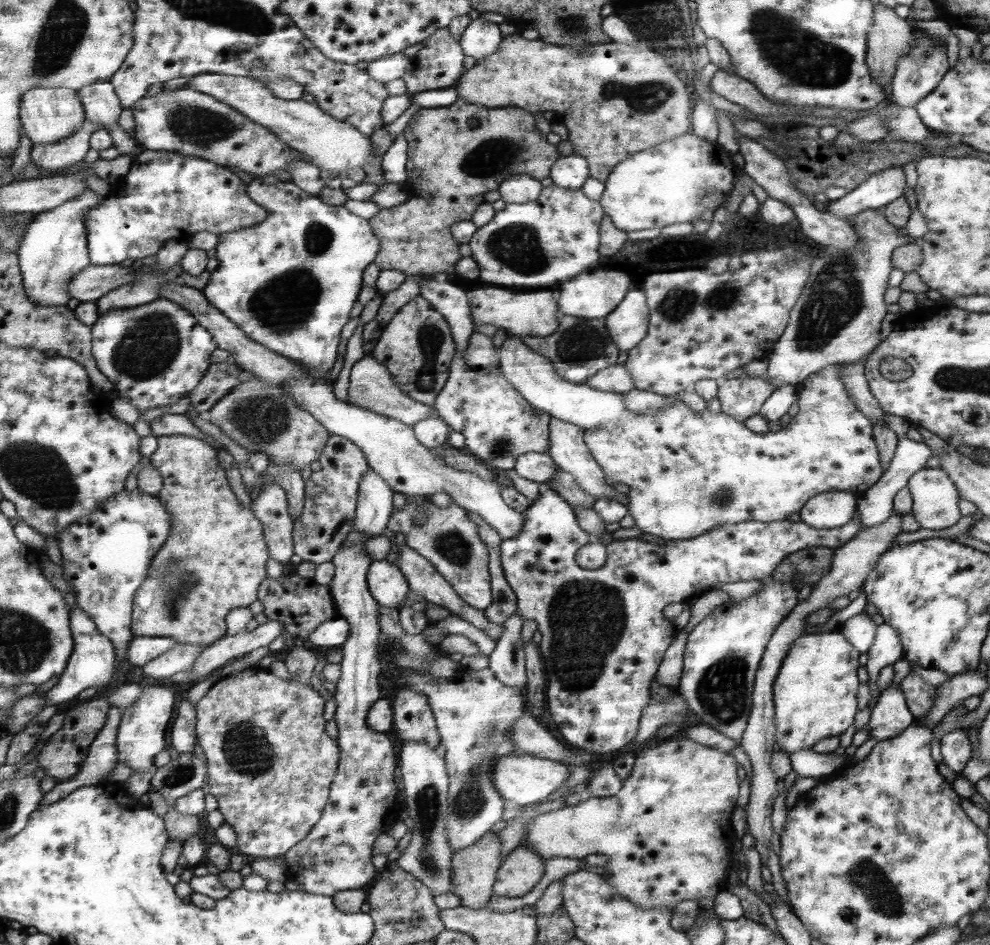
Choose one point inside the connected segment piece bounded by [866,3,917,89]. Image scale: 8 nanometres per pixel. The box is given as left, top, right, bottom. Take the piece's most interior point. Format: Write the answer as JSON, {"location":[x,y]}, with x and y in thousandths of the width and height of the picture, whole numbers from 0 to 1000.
{"location":[899,39]}

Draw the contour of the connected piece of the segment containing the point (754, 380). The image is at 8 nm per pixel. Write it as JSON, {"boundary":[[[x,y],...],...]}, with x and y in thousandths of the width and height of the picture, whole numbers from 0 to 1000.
{"boundary":[[[743,399],[725,403],[723,420],[728,426],[728,437],[749,448],[767,437],[781,411],[772,399]]]}

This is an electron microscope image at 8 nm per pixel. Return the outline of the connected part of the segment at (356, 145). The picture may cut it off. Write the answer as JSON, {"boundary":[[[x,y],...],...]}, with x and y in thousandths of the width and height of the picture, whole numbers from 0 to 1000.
{"boundary":[[[199,78],[189,81],[187,93],[213,101],[221,108],[236,113],[251,126],[270,134],[276,142],[281,143],[290,154],[307,165],[308,171],[330,180],[336,186],[347,187],[349,178],[366,178],[367,175],[383,175],[384,167],[378,165],[374,147],[365,139],[359,138],[354,130],[336,125],[317,108],[305,105],[286,106],[280,104],[266,91],[262,85],[245,80],[229,80],[227,78]]]}

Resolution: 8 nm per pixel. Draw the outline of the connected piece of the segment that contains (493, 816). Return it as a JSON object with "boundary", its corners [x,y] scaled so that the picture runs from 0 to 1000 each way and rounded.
{"boundary":[[[492,706],[481,710],[463,710],[457,716],[440,720],[432,720],[432,717],[427,717],[425,712],[417,712],[411,716],[411,726],[408,728],[430,735],[441,764],[445,784],[438,795],[447,802],[453,821],[449,887],[455,901],[460,903],[471,895],[478,894],[480,890],[493,881],[507,863],[509,848],[499,832],[500,806],[520,796],[520,790],[516,788],[515,781],[512,781],[511,777],[515,775],[519,764],[527,759],[528,754],[532,754],[530,741],[526,738],[529,732],[526,728],[508,726],[507,722],[504,722]]]}

